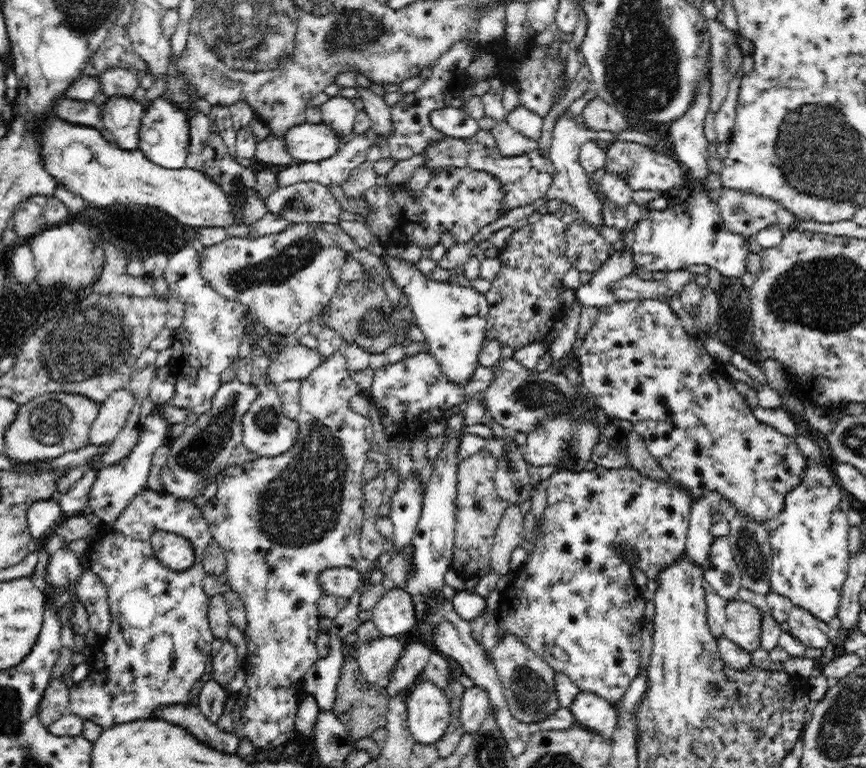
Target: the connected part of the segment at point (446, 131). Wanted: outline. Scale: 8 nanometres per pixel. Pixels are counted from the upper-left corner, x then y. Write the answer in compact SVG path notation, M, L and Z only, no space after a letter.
M444 107L431 110L430 124L443 136L467 139L479 129L477 121L458 107Z

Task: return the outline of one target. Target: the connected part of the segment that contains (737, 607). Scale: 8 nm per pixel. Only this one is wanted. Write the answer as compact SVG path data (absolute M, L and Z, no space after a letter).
M734 599L726 605L725 613L724 637L748 653L761 648L762 614L756 605Z

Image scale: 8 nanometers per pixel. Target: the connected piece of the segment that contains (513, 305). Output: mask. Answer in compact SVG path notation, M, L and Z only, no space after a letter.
M563 202L556 212L542 215L533 224L516 227L510 244L496 257L500 261L500 272L485 294L489 309L485 341L496 341L500 347L516 351L546 336L563 316L559 291L564 275L573 268L567 258L565 238L568 226L578 219L578 209Z

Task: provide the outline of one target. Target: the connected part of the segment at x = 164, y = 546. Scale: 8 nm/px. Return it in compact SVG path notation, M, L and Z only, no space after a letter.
M154 531L150 535L150 542L156 550L155 556L172 570L186 570L198 561L191 543L181 536L166 531Z

